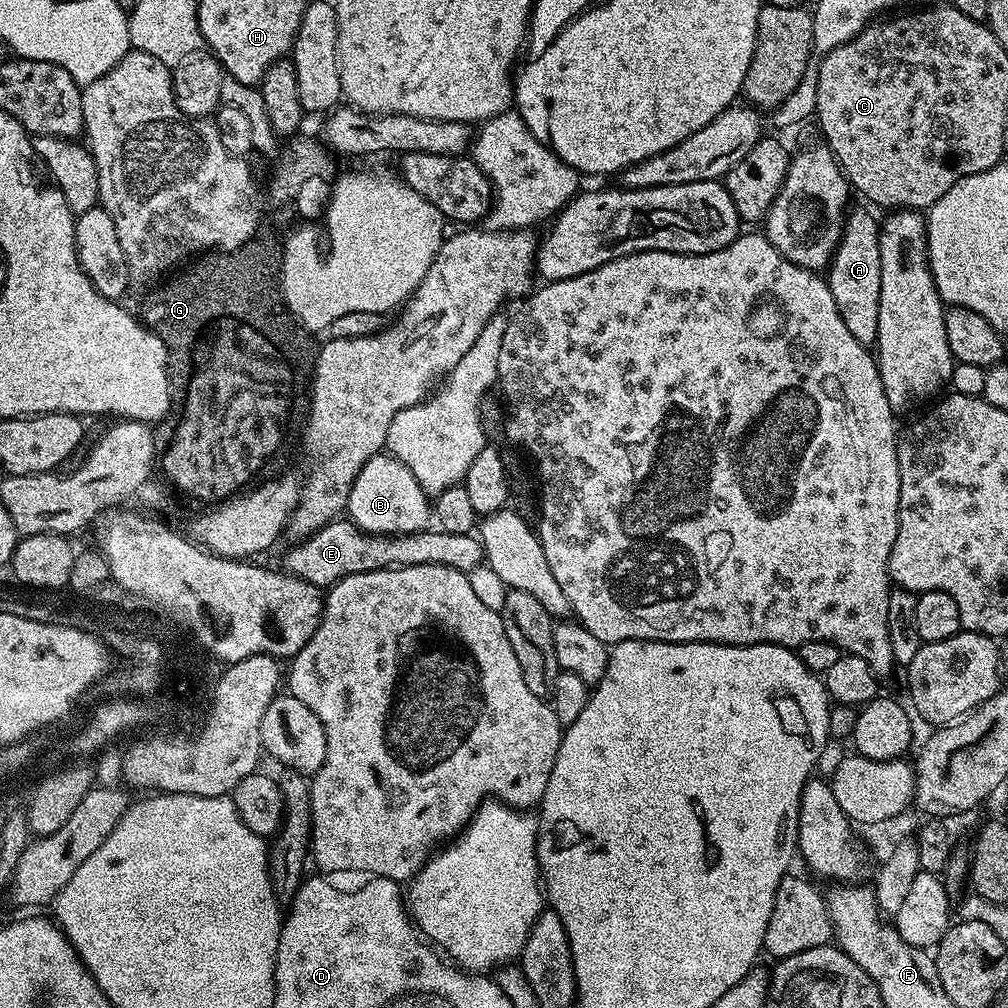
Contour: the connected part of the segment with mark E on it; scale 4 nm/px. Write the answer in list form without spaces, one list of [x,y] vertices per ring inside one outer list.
[[[337,518],[318,529],[314,535],[293,543],[293,548],[284,556],[283,571],[302,578],[316,588],[327,590],[350,574],[373,572],[383,568],[406,566],[450,566],[459,572],[475,573],[476,567],[485,563],[484,547],[479,535],[467,532],[454,534],[439,530],[407,532],[404,536],[375,536],[363,532],[348,518]]]

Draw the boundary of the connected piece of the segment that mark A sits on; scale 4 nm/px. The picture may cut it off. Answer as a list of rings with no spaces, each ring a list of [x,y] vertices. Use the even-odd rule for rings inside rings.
[[[867,207],[854,208],[847,213],[844,233],[840,245],[832,255],[832,262],[826,269],[826,279],[830,294],[834,294],[838,314],[842,314],[842,322],[846,322],[850,334],[854,334],[860,344],[872,346],[875,345],[878,334],[878,306],[882,294],[880,224],[867,212]]]

